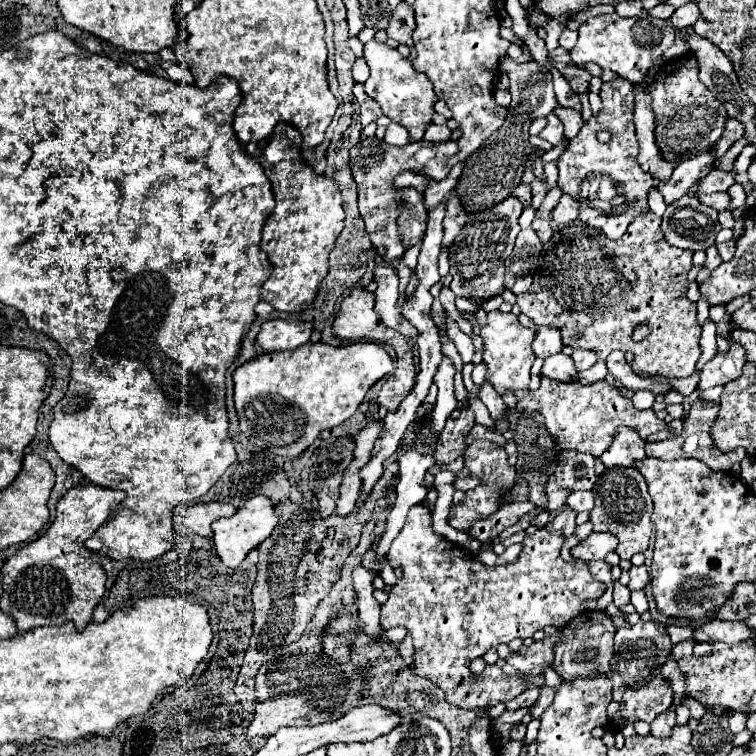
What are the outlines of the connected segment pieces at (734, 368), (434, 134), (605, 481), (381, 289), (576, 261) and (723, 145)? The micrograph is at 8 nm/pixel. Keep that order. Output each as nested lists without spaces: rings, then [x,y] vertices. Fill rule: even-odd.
[[[726,335],[730,341],[730,349],[726,353],[716,353],[712,361],[708,361],[700,371],[700,385],[698,391],[712,389],[716,385],[726,385],[742,375],[742,367],[746,363],[744,349],[732,341],[732,335]]]
[[[430,125],[426,129],[426,135],[424,135],[424,141],[430,141],[430,143],[444,143],[450,139],[450,129],[446,125]]]
[[[612,467],[606,469],[596,487],[592,489],[596,495],[596,507],[592,511],[592,525],[596,533],[612,533],[618,537],[618,555],[622,559],[630,559],[634,553],[644,553],[648,549],[652,535],[652,499],[646,489],[646,481],[634,467]]]
[[[378,267],[374,281],[378,283],[378,289],[374,293],[376,295],[374,311],[382,317],[382,323],[386,327],[392,327],[392,329],[400,331],[408,341],[414,341],[416,339],[416,329],[396,309],[396,303],[398,303],[398,297],[400,297],[396,269]]]
[[[652,211],[638,215],[618,241],[604,237],[598,229],[570,225],[554,233],[554,237],[544,243],[544,249],[560,249],[560,253],[542,253],[542,265],[534,275],[534,283],[526,293],[518,295],[518,307],[526,317],[530,317],[536,325],[560,329],[562,343],[572,349],[596,349],[600,359],[606,359],[614,349],[632,351],[636,355],[636,375],[640,377],[654,375],[664,379],[682,379],[696,371],[702,327],[696,321],[696,305],[686,299],[686,275],[692,269],[692,251],[672,247],[664,241],[664,235],[660,233],[660,217]],[[638,317],[652,327],[648,339],[640,343],[630,337],[638,327]],[[574,331],[580,331],[582,337],[574,339]]]
[[[728,119],[726,129],[724,129],[724,135],[722,135],[720,141],[716,143],[716,147],[712,149],[712,157],[714,157],[714,159],[720,159],[720,157],[742,137],[742,135],[744,135],[744,125],[738,123],[738,121]]]

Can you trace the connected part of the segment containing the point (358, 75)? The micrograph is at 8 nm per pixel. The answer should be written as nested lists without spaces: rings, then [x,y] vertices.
[[[356,59],[354,67],[352,67],[352,73],[354,73],[356,83],[364,83],[368,79],[368,65],[364,63],[364,59]]]

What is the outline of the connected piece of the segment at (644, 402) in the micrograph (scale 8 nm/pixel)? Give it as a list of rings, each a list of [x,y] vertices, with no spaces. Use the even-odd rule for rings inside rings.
[[[636,391],[632,401],[634,401],[634,407],[640,409],[640,411],[642,409],[652,409],[652,405],[654,405],[654,393],[650,393],[650,391]]]

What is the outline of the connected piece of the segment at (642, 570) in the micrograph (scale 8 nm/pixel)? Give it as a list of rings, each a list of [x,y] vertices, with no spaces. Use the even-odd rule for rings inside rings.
[[[640,565],[640,567],[632,567],[630,569],[630,583],[628,583],[628,589],[630,591],[638,591],[638,589],[644,589],[648,585],[650,577],[648,577],[648,567],[646,565]]]

